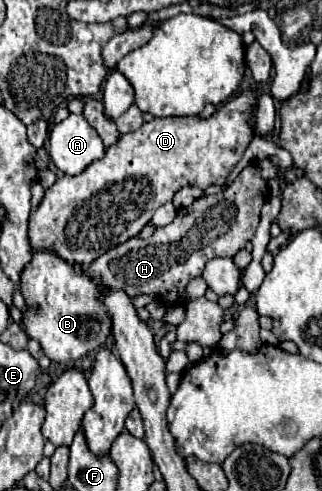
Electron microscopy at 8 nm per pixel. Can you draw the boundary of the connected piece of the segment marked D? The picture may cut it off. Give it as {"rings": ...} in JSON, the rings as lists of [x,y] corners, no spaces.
{"rings":[[[240,90],[228,102],[224,102],[212,116],[172,116],[172,118],[154,118],[144,122],[136,132],[120,134],[118,142],[106,148],[104,158],[92,162],[78,176],[62,176],[46,190],[44,200],[30,214],[30,244],[34,250],[54,250],[66,262],[90,264],[94,258],[102,256],[106,250],[134,238],[150,222],[152,214],[166,202],[172,202],[172,196],[186,186],[222,186],[228,180],[228,174],[242,160],[246,146],[254,138],[254,128],[250,124],[256,106],[256,92]]]}

